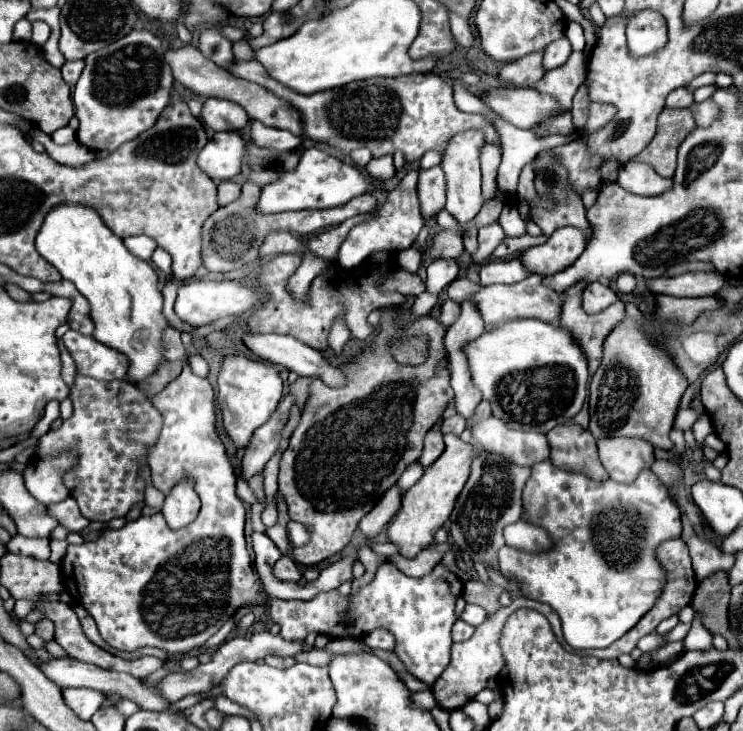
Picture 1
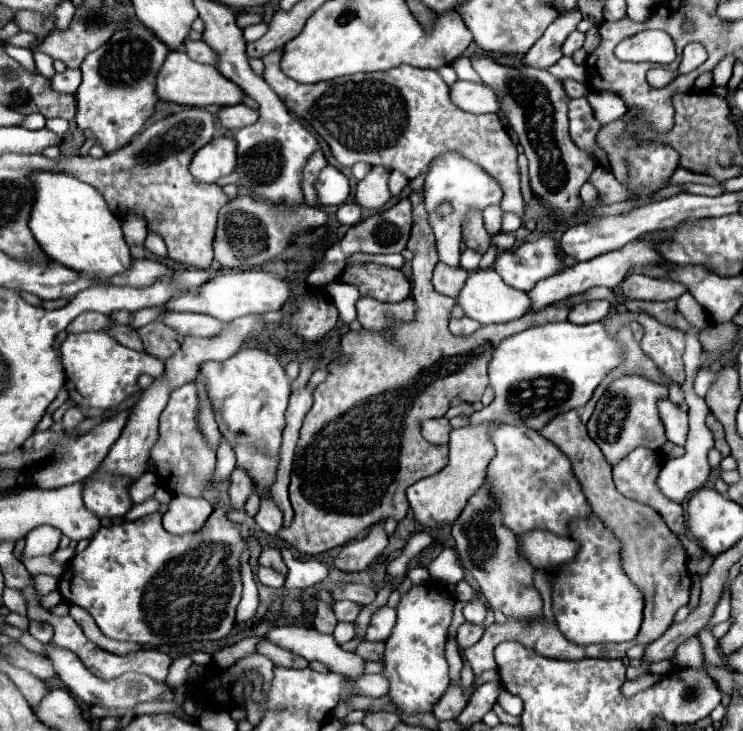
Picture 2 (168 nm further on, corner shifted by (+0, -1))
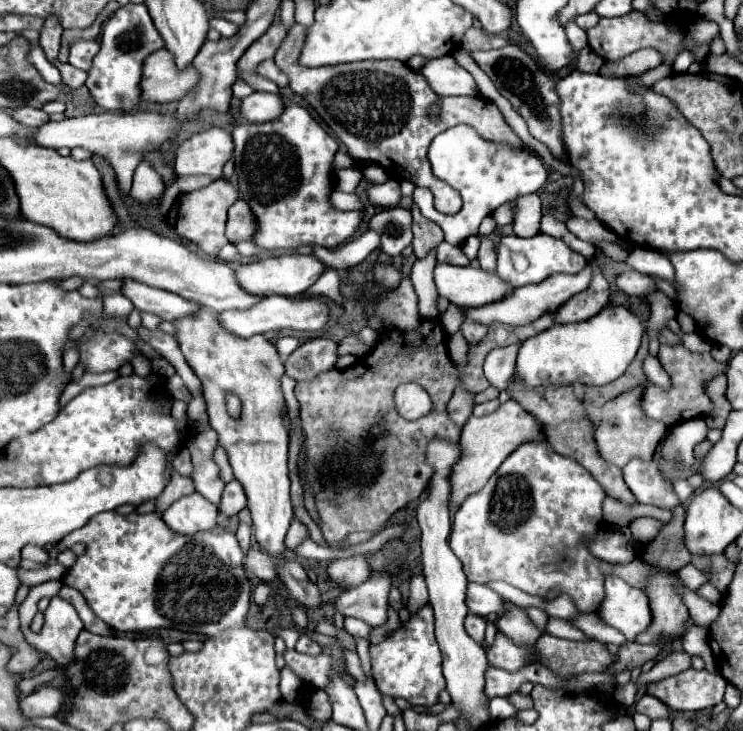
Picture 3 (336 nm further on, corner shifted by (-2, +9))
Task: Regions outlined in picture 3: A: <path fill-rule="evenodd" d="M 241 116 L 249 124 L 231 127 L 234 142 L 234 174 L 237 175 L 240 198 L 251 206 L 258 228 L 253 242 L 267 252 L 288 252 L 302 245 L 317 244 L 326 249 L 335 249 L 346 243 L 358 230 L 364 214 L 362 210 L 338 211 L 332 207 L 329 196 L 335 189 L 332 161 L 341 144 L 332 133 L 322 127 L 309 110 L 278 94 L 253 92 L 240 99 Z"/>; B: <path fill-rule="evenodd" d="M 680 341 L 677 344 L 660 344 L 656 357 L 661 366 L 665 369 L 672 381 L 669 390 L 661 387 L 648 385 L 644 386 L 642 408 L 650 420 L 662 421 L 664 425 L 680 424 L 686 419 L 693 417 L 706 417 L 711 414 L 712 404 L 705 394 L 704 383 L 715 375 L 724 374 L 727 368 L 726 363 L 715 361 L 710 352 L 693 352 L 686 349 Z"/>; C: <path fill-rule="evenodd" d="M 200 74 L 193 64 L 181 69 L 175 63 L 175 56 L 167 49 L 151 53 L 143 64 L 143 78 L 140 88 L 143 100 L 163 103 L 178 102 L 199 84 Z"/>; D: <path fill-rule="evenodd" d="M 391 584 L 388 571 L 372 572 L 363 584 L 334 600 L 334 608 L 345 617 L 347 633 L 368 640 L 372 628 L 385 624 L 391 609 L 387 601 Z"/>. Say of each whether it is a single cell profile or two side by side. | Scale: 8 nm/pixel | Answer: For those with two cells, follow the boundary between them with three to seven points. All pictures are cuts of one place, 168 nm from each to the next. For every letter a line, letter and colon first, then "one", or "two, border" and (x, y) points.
A: two, border (285, 100), (282, 110), (274, 119), (249, 123)
B: one
C: one
D: two, border (345, 618), (347, 616), (358, 618), (371, 628)

